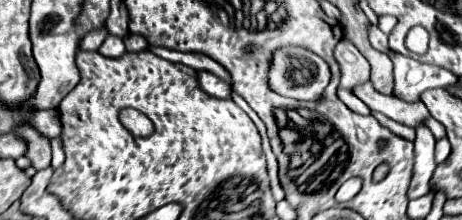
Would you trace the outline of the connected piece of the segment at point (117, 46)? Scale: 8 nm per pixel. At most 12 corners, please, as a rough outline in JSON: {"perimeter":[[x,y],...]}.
{"perimeter":[[108,35],[98,53],[120,57],[126,53],[122,37]]}

